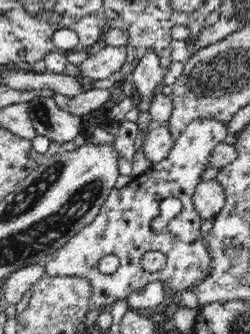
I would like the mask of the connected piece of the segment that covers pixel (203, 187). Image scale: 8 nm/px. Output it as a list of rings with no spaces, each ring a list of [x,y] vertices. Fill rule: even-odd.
[[[210,179],[201,181],[195,187],[192,201],[202,220],[213,220],[224,206],[226,194],[216,180]]]

